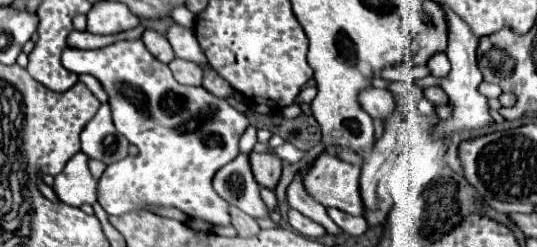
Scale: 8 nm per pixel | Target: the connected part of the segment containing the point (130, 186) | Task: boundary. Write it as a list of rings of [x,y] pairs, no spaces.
[[[140,39],[118,41],[96,51],[80,51],[74,47],[66,47],[62,53],[62,65],[76,75],[90,73],[104,85],[110,97],[108,103],[112,107],[112,119],[116,129],[138,147],[136,157],[124,157],[122,161],[108,165],[98,179],[98,203],[108,215],[148,211],[150,207],[176,207],[190,219],[202,219],[210,225],[222,227],[230,225],[230,205],[212,189],[212,175],[240,153],[238,141],[248,127],[248,119],[244,113],[236,111],[226,99],[214,97],[204,87],[190,87],[178,83],[172,77],[168,65],[156,61]]]

